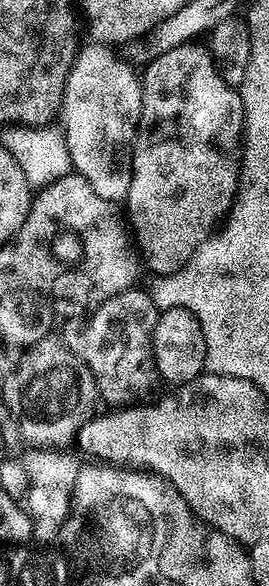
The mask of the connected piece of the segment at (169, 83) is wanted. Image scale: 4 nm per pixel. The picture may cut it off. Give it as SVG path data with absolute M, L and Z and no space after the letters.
M199 42L182 44L161 54L161 58L153 58L142 69L141 79L141 118L133 146L125 216L142 263L148 264L155 276L168 276L186 267L191 255L231 211L243 160L243 103L238 91L223 81L211 53Z

